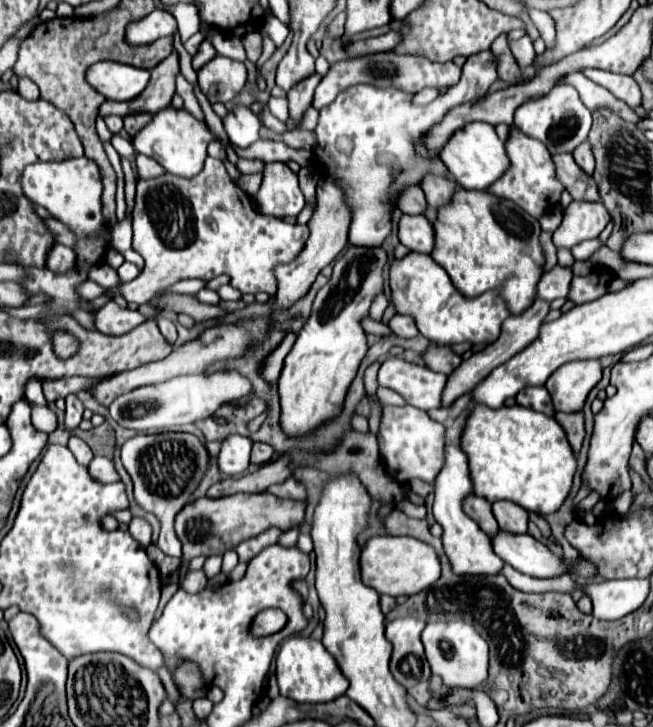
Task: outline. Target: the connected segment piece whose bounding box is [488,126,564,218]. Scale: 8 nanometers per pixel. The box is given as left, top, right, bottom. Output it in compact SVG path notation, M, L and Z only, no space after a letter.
M510 126L510 134L506 140L506 154L510 160L510 166L506 168L506 172L488 188L488 192L500 196L500 198L508 198L512 202L516 202L520 208L524 208L530 216L540 218L546 208L554 206L560 200L562 194L562 184L556 180L554 176L554 164L550 160L550 152L548 148L544 148L542 142L526 136L522 130L518 130L516 126Z

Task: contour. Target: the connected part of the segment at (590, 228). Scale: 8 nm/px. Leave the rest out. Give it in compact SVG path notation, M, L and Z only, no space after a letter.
M572 202L564 210L564 220L554 232L554 244L572 248L574 244L598 238L610 222L610 214L602 202Z

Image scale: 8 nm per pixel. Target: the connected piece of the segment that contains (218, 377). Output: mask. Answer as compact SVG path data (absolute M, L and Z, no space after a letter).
M218 370L212 374L192 374L192 376L176 376L160 384L140 386L128 394L118 396L110 404L110 416L122 424L124 428L132 428L136 432L144 430L166 430L172 426L192 424L204 418L210 418L220 406L246 398L252 390L248 378L244 378L236 370Z

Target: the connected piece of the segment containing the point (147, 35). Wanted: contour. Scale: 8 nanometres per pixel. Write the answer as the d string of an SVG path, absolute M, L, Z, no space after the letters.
M154 8L148 16L134 20L126 26L126 42L134 46L150 44L162 36L174 36L176 28L178 24L172 14L168 14L166 10Z

